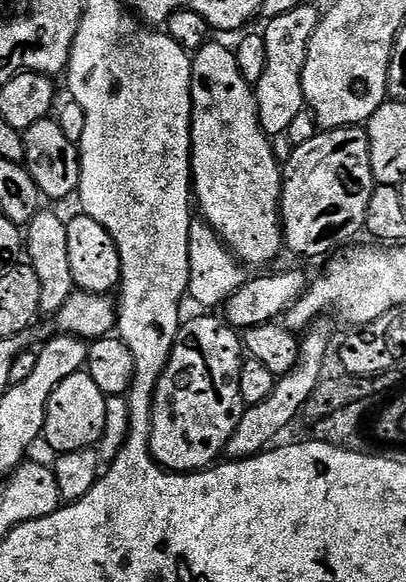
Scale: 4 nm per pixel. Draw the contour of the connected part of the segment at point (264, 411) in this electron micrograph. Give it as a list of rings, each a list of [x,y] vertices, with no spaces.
[[[319,320],[307,327],[299,342],[298,363],[276,381],[273,392],[261,404],[253,404],[244,409],[238,428],[229,440],[225,454],[228,459],[254,458],[262,454],[276,441],[275,437],[303,413],[305,400],[313,396],[313,388],[317,388],[319,379],[324,377],[323,365],[327,362],[327,349],[331,346],[331,326],[327,320]]]

